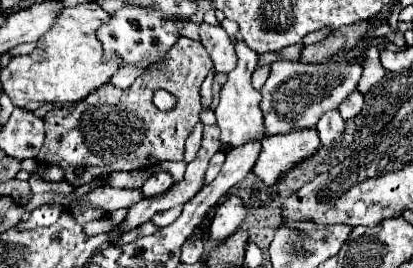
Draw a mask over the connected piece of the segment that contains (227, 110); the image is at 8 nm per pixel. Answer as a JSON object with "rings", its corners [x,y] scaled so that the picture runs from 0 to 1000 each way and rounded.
{"rings":[[[571,157],[571,201],[576,201],[576,246],[552,276],[552,306],[533,336],[533,381],[518,410],[533,470],[533,530],[542,552],[571,552],[605,522],[630,522],[639,507],[634,470],[634,418],[625,410],[625,381],[634,373],[630,343],[610,328],[605,284],[625,239],[625,201],[615,201],[591,157]]]}

